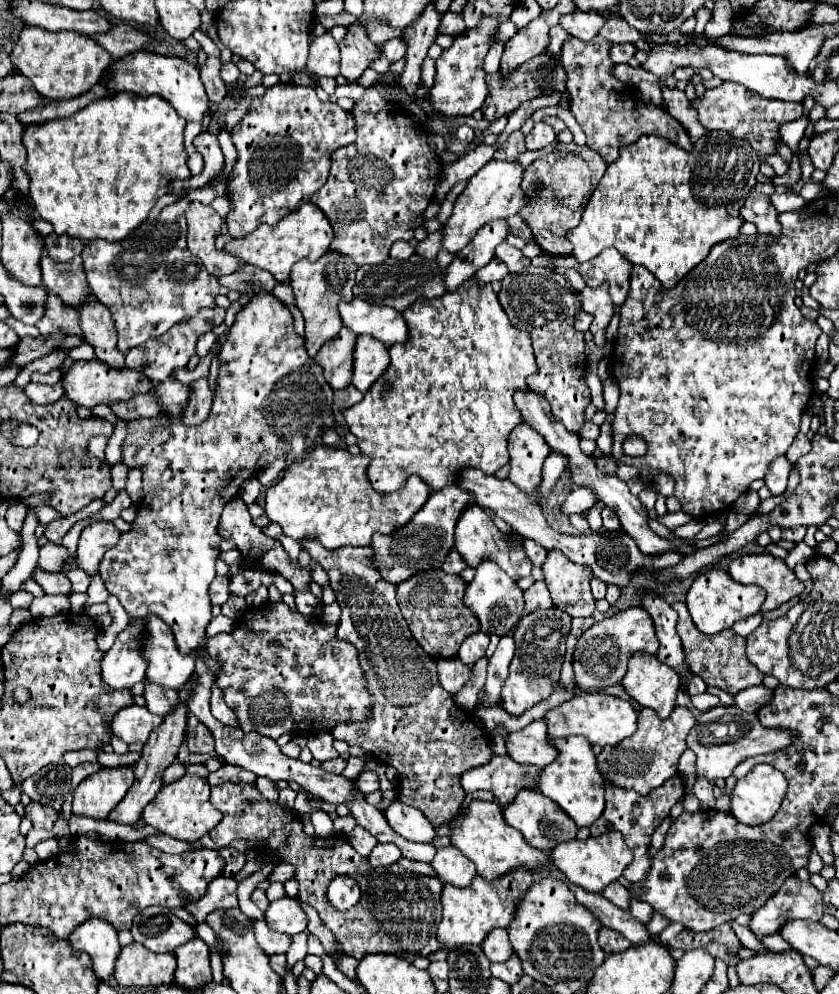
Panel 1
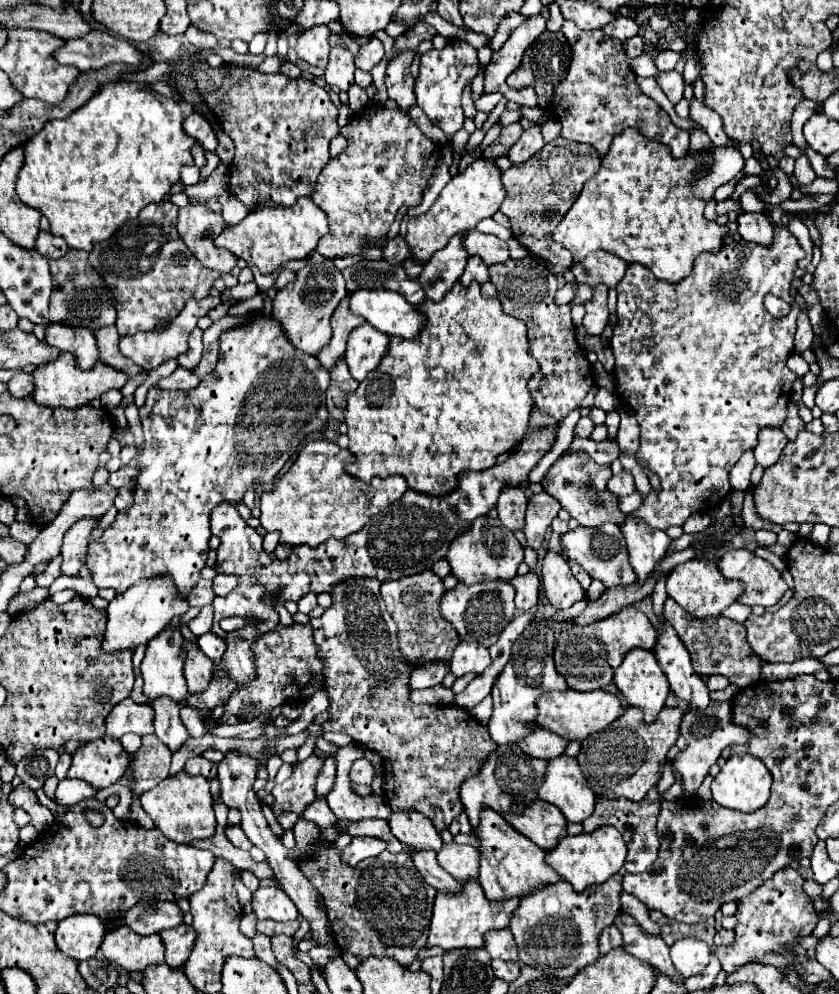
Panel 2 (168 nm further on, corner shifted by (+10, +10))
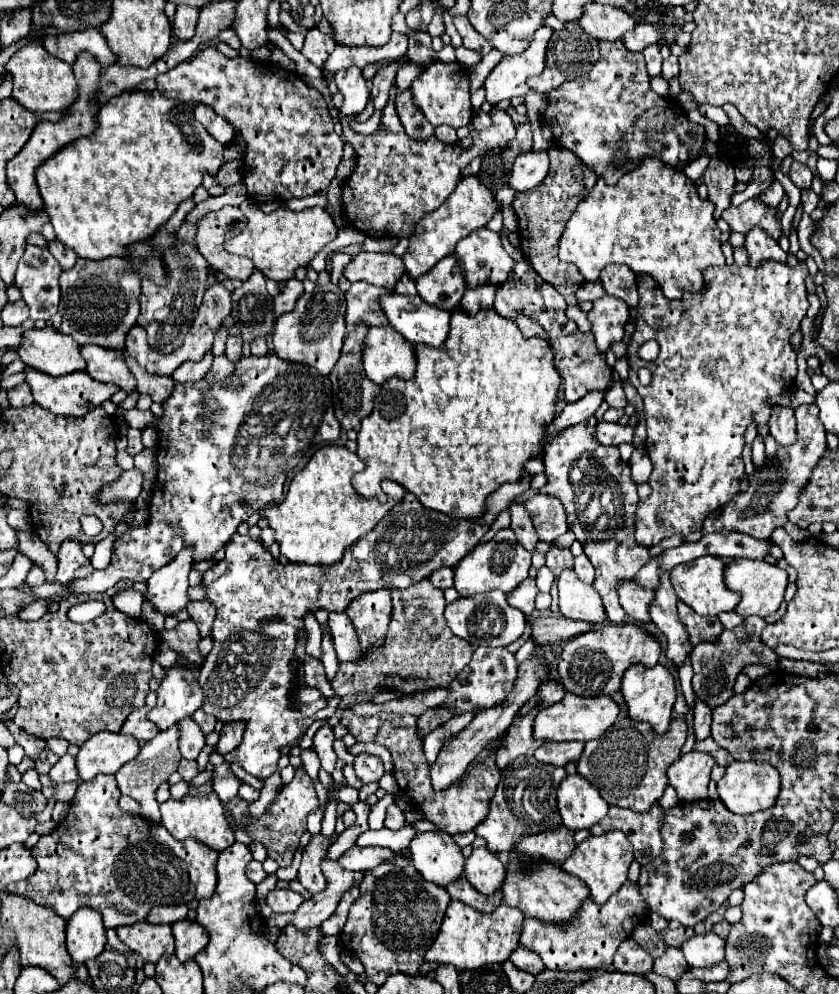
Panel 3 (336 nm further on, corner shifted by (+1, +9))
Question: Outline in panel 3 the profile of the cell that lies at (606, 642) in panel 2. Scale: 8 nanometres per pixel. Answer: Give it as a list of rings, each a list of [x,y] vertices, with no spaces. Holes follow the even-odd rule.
[[[602,624],[602,628],[590,628],[590,632],[572,638],[560,654],[558,674],[562,686],[578,696],[610,696],[618,692],[622,674],[632,666],[642,662],[646,668],[658,664],[662,648],[658,640],[648,636],[636,624]]]

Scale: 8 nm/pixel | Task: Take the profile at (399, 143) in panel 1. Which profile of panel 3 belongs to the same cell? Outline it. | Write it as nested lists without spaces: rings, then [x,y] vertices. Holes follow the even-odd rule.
[[[392,102],[382,108],[382,128],[374,134],[364,136],[344,128],[344,140],[348,140],[356,152],[356,170],[342,188],[344,212],[350,224],[372,238],[410,238],[416,222],[440,208],[440,204],[454,192],[462,168],[466,168],[476,156],[484,156],[490,148],[508,144],[516,136],[516,126],[508,112],[494,106],[492,126],[482,132],[472,130],[470,136],[474,138],[470,148],[444,144],[436,136],[422,144],[408,140]]]

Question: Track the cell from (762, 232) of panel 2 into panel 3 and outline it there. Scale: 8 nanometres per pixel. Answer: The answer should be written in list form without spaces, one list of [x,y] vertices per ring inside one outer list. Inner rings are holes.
[[[754,228],[754,232],[748,232],[746,252],[748,252],[752,268],[758,268],[764,260],[786,262],[788,258],[788,254],[778,246],[778,242],[770,240],[770,236],[766,236],[766,232],[762,232],[760,228]]]

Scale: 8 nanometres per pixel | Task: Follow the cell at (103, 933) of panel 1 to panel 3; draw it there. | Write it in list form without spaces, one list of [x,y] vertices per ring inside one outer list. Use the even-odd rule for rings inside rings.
[[[78,908],[66,924],[66,946],[74,962],[84,964],[90,958],[98,958],[106,946],[106,928],[102,916],[92,908]]]

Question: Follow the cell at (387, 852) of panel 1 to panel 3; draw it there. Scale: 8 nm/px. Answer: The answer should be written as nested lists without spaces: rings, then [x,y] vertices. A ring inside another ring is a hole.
[[[352,846],[350,850],[346,850],[338,858],[338,864],[344,870],[370,870],[370,868],[376,868],[378,864],[382,864],[386,860],[386,856],[390,856],[388,848],[378,848],[378,846],[358,848],[358,846]]]

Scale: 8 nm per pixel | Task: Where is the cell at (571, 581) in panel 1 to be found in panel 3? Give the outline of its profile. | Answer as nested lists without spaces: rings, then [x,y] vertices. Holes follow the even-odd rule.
[[[572,570],[562,572],[558,580],[558,592],[560,592],[562,616],[590,624],[606,622],[602,598],[590,584],[584,584]]]

